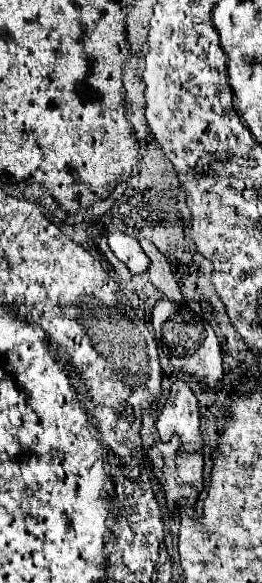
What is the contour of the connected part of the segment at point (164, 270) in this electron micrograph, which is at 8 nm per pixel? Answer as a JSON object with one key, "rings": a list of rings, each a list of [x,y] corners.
{"rings":[[[140,239],[140,245],[144,249],[144,253],[148,255],[150,259],[150,269],[148,269],[148,275],[150,275],[150,281],[156,285],[156,289],[160,289],[166,297],[182,303],[184,297],[180,293],[180,287],[174,279],[174,273],[170,269],[170,263],[166,261],[166,257],[154,247],[154,243],[150,243],[148,239]]]}

